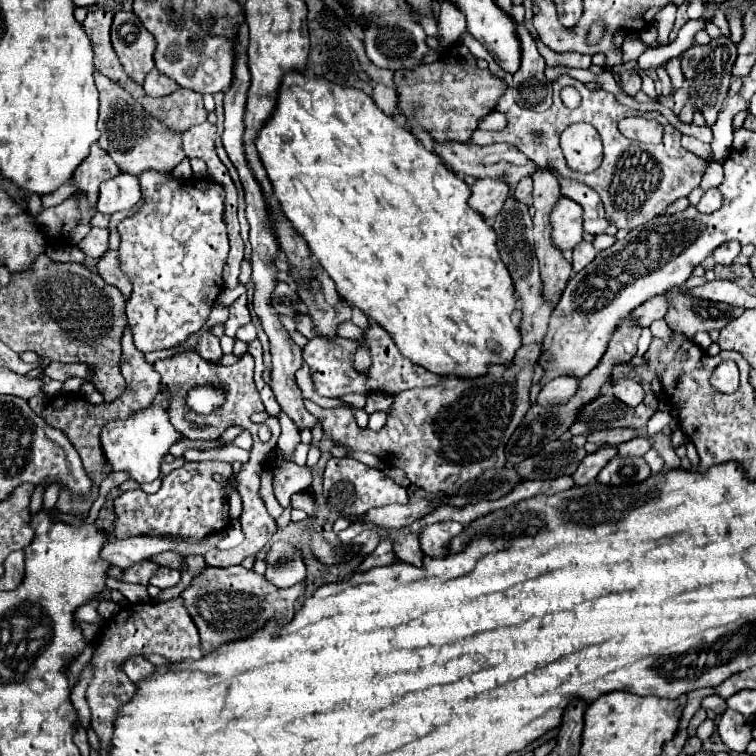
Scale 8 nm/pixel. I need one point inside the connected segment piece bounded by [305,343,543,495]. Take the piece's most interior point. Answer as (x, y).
(441, 436)

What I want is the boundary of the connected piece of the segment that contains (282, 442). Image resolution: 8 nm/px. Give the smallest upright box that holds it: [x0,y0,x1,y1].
[277,413,301,455]

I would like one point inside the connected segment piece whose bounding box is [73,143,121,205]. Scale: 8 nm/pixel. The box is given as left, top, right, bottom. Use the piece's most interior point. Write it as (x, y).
(98, 167)

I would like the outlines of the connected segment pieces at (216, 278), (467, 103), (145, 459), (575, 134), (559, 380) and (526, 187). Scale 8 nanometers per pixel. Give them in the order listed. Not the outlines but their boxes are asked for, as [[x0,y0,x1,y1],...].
[[119,170,229,353],[393,43,505,143],[99,405,185,483],[561,123,603,173],[537,375,577,405],[513,177,533,207]]

